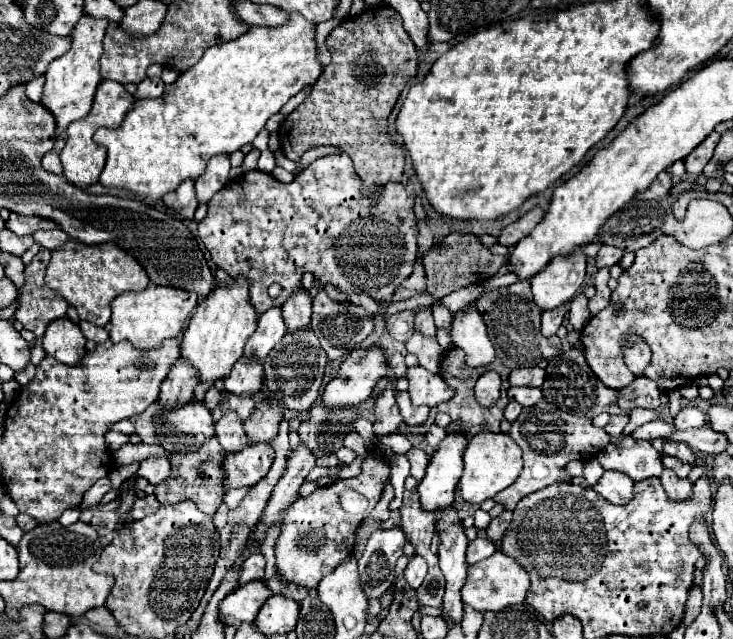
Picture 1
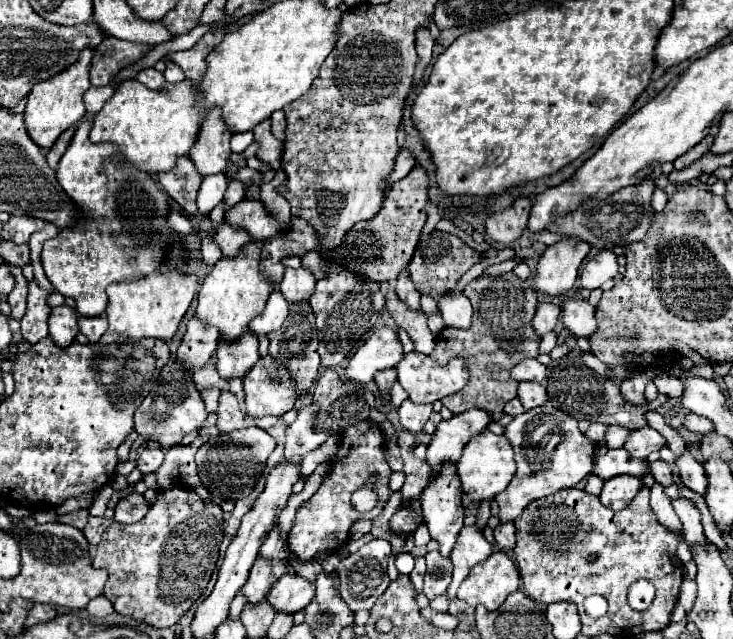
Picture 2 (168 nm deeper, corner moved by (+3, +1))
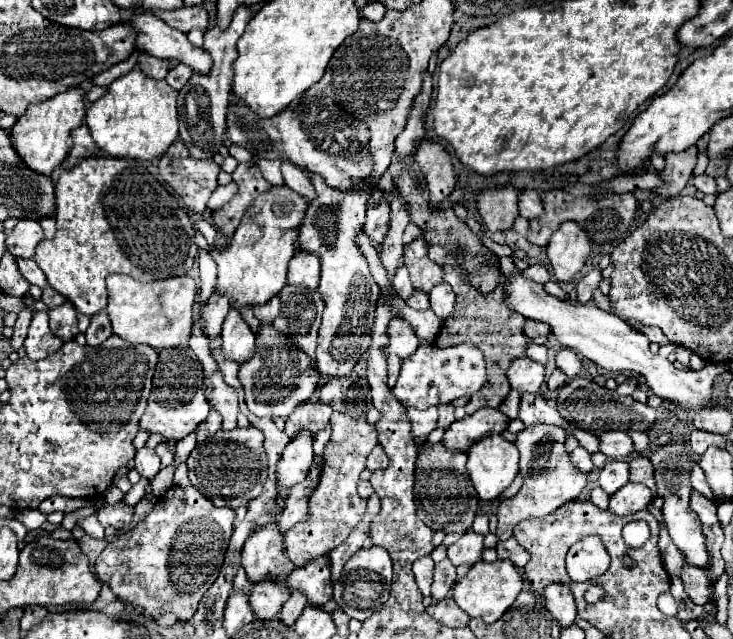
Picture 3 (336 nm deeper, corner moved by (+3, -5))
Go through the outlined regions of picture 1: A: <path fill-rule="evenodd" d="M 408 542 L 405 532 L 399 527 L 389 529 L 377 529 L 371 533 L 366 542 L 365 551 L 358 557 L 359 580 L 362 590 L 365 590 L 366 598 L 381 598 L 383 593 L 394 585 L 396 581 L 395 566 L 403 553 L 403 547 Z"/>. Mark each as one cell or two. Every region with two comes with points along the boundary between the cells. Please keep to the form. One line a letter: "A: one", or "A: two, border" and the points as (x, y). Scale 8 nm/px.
A: one

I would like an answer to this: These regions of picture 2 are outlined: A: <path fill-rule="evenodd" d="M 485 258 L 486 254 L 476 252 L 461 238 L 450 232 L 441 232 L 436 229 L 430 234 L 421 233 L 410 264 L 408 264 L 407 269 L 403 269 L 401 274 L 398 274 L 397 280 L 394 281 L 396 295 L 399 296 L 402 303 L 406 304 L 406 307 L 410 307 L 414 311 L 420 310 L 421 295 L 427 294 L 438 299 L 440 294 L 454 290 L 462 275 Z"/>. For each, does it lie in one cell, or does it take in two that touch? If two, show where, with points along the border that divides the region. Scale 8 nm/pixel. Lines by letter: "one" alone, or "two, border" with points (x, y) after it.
A: two, border (407, 268), (410, 281), (421, 294)

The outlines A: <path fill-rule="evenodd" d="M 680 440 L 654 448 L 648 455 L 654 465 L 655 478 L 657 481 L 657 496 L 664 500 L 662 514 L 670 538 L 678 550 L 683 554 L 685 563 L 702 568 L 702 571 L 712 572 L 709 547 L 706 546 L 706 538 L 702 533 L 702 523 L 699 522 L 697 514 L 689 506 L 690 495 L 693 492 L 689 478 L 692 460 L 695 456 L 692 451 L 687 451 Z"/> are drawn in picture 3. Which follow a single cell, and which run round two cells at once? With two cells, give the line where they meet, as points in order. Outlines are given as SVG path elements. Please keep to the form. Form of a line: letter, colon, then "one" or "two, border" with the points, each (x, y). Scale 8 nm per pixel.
A: one

